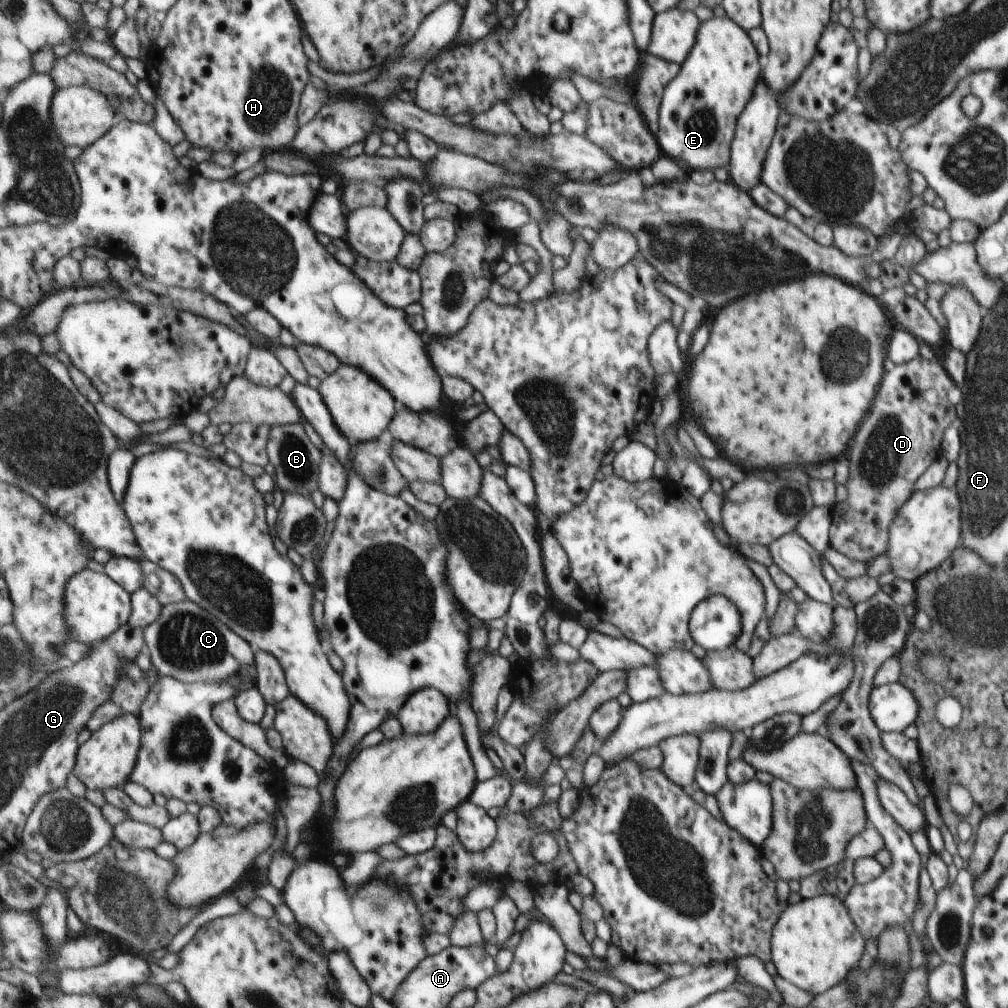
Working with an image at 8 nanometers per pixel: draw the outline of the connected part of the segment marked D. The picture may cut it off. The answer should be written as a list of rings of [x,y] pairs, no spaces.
[[[916,357],[901,365],[890,365],[881,381],[870,414],[863,418],[859,434],[849,456],[849,478],[845,482],[847,496],[843,502],[833,505],[834,516],[828,531],[829,547],[850,560],[865,564],[886,553],[889,524],[897,510],[909,499],[917,478],[927,470],[939,452],[939,442],[949,424],[955,419],[955,408],[947,400],[947,390],[953,386],[949,376],[939,364],[931,364],[925,358]]]

